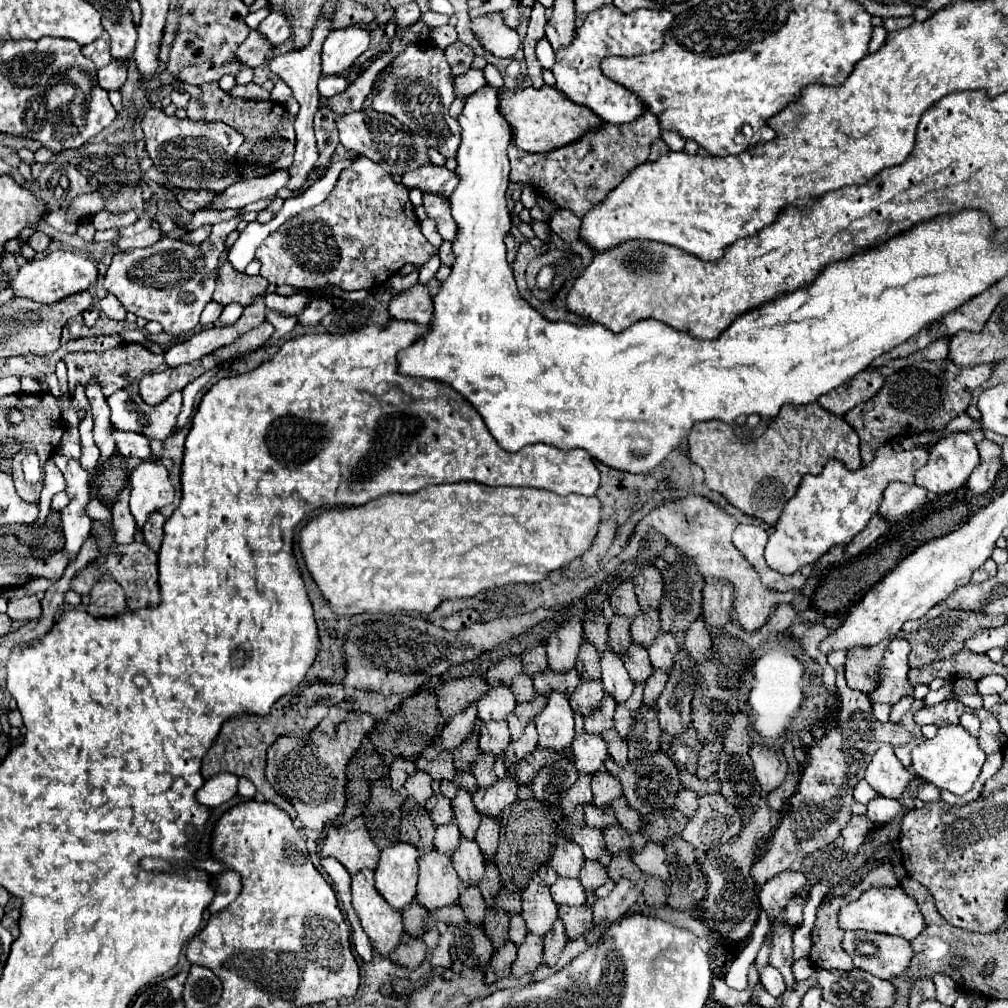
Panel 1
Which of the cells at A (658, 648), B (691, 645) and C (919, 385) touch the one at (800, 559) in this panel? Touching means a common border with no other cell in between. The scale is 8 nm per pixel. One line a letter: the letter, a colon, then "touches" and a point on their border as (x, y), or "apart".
A: apart
B: apart
C: touches (876, 451)

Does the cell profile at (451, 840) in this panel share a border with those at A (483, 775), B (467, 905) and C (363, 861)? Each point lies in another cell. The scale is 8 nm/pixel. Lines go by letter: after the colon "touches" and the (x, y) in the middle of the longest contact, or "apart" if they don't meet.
A: apart
B: apart
C: apart

